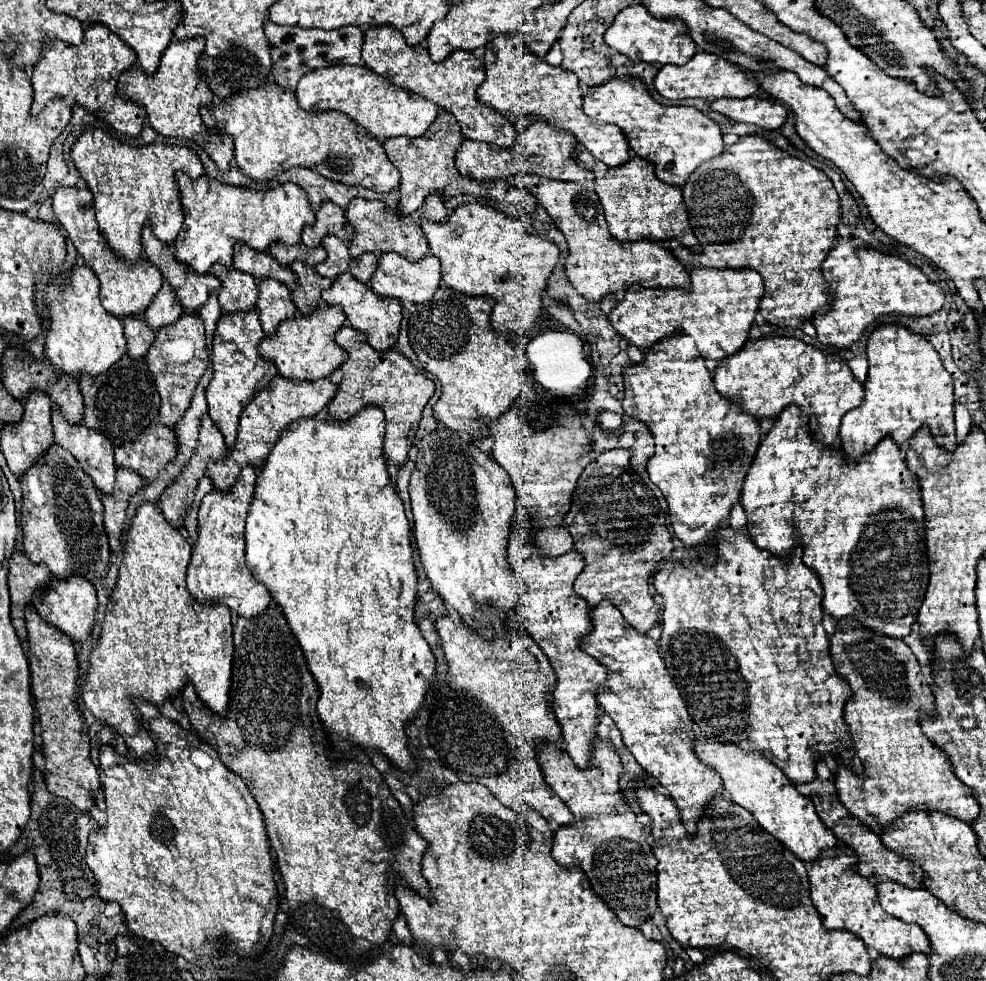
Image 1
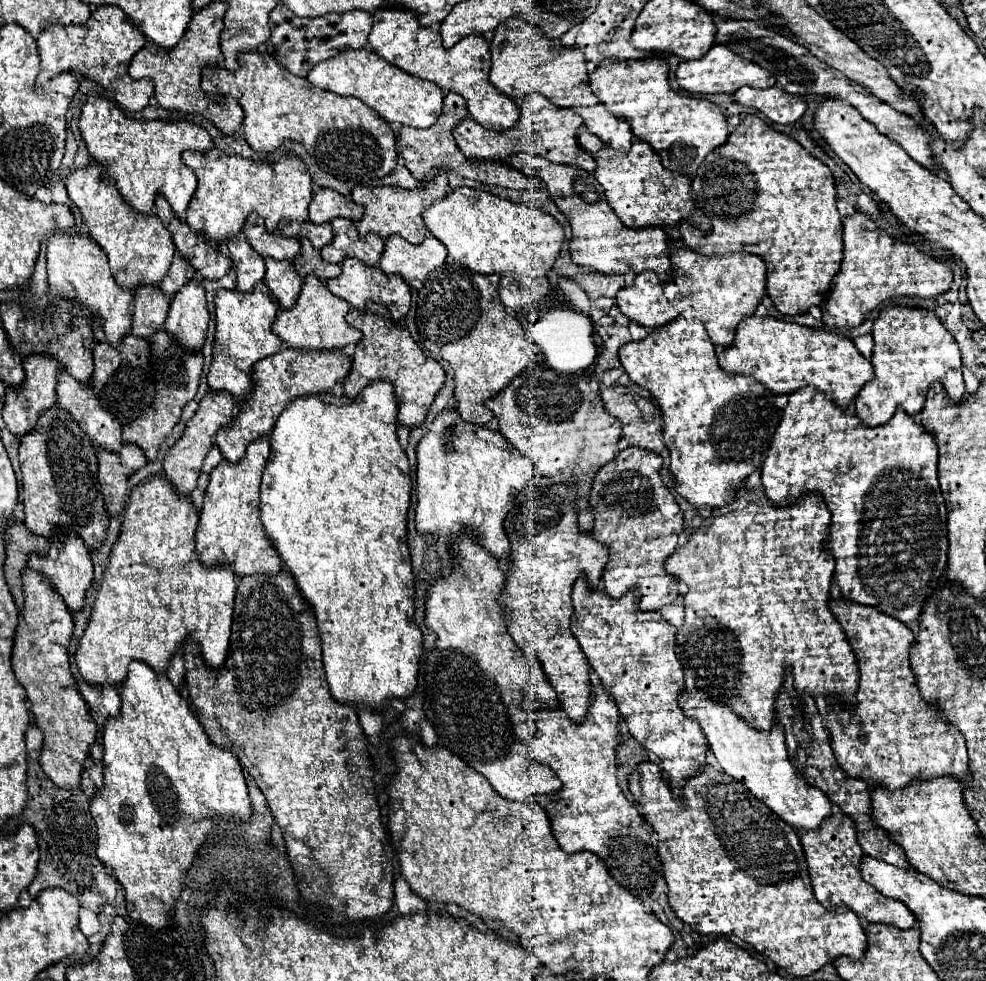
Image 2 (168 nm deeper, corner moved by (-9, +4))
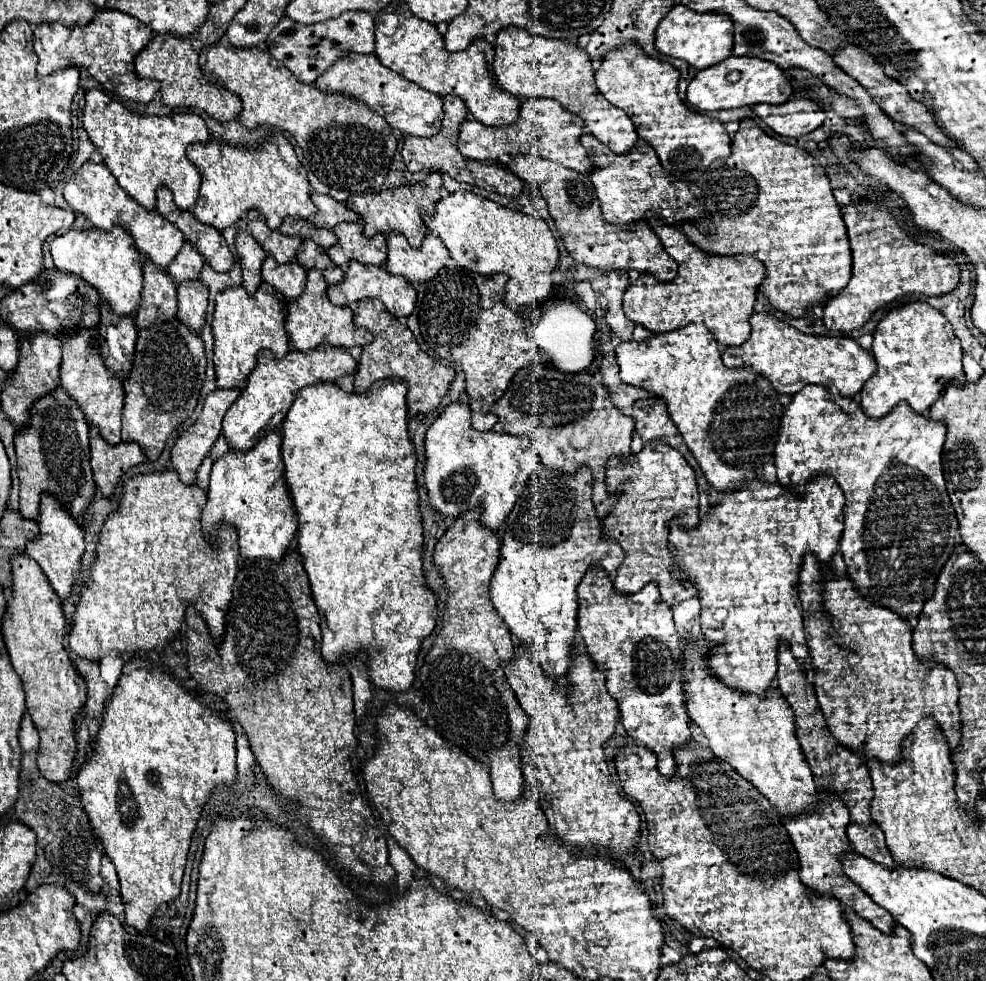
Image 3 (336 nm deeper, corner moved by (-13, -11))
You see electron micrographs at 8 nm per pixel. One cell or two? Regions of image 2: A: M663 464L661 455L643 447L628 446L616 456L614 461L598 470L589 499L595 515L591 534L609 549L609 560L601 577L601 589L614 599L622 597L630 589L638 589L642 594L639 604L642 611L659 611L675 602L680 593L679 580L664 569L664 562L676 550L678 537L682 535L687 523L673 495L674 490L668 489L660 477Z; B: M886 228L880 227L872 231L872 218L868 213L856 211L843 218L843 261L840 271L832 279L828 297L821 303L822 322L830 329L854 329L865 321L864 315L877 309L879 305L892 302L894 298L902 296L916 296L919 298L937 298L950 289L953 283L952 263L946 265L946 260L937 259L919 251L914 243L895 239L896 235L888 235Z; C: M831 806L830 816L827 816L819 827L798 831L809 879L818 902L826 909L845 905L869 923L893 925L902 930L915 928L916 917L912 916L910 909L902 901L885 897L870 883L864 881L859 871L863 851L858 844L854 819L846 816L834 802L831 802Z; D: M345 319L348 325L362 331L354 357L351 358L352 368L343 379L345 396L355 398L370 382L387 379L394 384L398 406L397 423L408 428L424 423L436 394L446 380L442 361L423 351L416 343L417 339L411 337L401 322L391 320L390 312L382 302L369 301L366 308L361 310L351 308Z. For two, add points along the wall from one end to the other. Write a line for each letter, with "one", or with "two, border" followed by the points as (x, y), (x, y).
A: one
B: one
C: one
D: one

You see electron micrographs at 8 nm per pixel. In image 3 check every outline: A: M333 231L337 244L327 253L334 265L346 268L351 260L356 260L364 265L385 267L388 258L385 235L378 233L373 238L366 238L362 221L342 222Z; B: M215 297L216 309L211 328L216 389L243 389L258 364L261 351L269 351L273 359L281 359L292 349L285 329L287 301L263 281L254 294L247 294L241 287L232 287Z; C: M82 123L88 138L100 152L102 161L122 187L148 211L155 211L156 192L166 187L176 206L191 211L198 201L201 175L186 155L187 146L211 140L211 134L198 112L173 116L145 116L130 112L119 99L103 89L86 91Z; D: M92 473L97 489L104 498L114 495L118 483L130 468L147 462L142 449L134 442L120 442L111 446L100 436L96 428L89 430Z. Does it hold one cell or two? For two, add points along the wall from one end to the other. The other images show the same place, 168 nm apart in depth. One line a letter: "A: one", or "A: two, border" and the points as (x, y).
A: one
B: one
C: one
D: one

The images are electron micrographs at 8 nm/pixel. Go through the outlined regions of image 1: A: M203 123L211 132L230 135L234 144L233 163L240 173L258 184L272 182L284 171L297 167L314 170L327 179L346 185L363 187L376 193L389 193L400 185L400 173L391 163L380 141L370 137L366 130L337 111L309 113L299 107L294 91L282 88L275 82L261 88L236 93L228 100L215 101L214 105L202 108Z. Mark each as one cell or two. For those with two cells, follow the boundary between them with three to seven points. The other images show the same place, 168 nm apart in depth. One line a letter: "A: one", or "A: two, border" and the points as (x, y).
A: one

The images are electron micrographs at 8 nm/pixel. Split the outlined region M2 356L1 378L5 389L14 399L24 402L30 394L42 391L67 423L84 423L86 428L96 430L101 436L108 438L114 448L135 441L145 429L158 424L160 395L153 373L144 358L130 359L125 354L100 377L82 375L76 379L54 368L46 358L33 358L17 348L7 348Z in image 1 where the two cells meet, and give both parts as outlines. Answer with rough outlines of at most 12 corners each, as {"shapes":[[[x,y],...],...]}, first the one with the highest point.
{"shapes":[[[17,348],[2,355],[2,380],[24,402],[42,391],[71,425],[83,420],[78,380]],[[144,358],[77,380],[82,423],[114,448],[158,424]]]}

